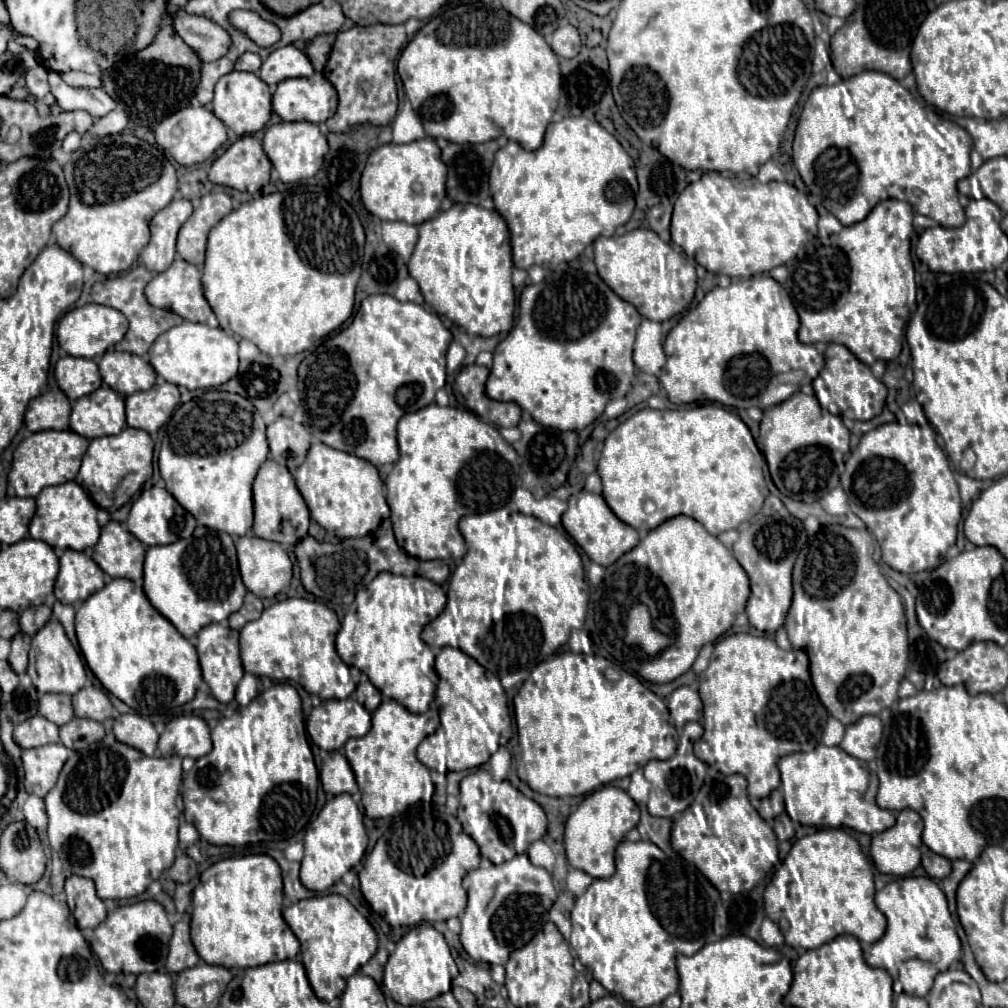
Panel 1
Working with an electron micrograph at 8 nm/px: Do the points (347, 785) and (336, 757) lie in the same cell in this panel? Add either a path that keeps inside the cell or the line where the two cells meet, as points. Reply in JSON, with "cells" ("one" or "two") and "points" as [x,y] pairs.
{"cells":"one","points":[[348,784]]}

